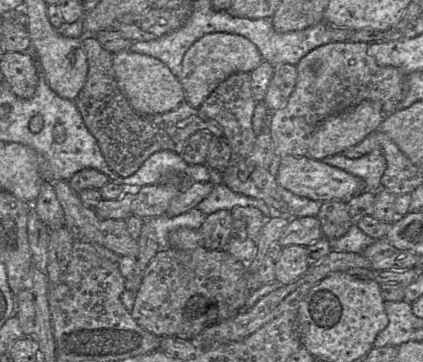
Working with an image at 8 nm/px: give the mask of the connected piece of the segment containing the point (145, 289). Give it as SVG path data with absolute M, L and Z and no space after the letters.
M203 246L192 250L160 249L143 271L130 313L139 326L156 336L180 336L184 309L191 297L202 295L215 301L218 320L223 321L234 317L245 308L250 292L246 282L246 263L237 260L225 250L210 250Z

